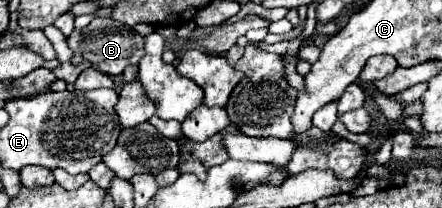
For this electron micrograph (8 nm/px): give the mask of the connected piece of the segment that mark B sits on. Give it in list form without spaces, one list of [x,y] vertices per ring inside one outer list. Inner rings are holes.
[[[94,17],[94,21],[86,29],[74,31],[68,37],[68,45],[72,51],[78,51],[86,61],[90,61],[94,69],[100,69],[110,77],[122,75],[128,65],[136,65],[146,53],[142,35],[138,35],[132,27],[126,27],[118,21],[102,19],[102,17]]]

